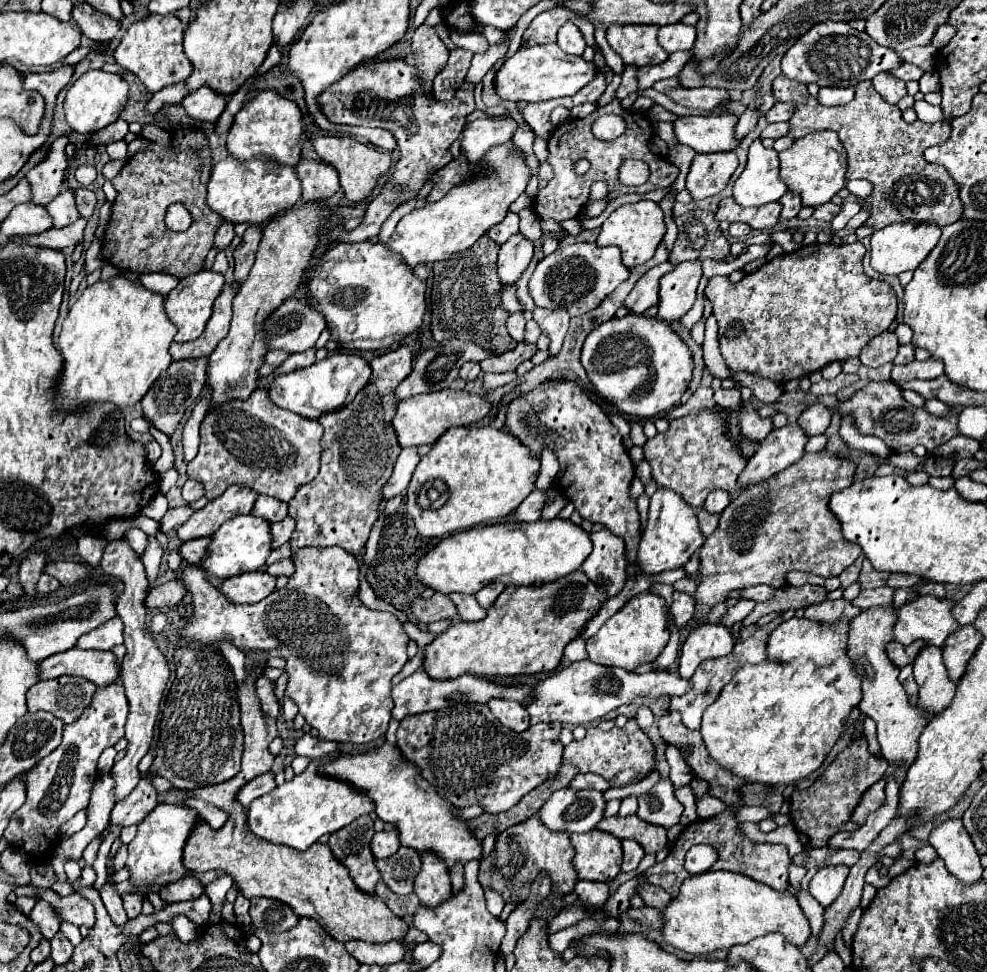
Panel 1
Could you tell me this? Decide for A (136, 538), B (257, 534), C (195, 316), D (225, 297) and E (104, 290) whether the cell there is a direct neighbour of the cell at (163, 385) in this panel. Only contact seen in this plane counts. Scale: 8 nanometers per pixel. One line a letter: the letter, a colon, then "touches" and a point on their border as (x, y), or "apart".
A: apart
B: apart
C: apart
D: touches (190, 358)
E: touches (155, 380)

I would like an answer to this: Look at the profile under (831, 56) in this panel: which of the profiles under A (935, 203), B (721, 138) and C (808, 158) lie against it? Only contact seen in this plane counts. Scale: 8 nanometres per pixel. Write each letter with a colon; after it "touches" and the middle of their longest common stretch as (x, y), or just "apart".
A: touches (793, 79)
B: apart
C: apart

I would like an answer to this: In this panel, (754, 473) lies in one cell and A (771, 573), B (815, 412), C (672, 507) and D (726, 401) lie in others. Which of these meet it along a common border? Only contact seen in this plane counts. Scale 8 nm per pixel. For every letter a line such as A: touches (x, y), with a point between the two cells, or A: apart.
A: touches (774, 473)
B: touches (803, 429)
C: apart
D: apart

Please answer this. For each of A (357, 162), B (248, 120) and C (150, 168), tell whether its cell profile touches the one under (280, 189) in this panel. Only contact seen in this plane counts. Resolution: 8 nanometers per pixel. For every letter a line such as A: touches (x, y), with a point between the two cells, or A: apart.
A: apart
B: touches (261, 154)
C: touches (207, 194)

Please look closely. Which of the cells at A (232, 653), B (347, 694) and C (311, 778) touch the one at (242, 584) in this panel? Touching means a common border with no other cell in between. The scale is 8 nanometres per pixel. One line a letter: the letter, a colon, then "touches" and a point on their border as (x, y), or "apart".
A: apart
B: touches (243, 603)
C: apart

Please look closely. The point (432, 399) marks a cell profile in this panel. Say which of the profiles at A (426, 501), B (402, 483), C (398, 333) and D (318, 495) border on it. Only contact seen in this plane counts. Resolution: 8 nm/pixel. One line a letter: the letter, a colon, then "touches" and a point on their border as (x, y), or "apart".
A: touches (453, 426)
B: touches (409, 446)
C: apart
D: touches (394, 427)

